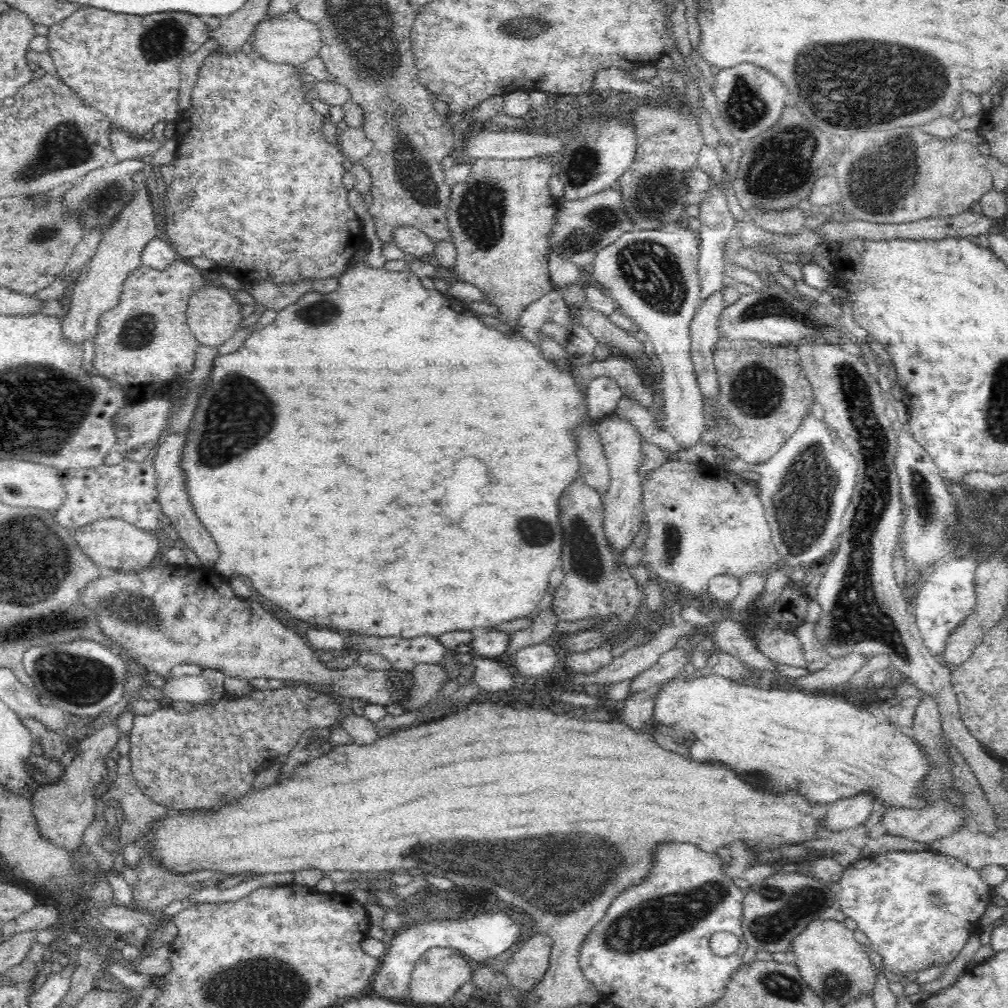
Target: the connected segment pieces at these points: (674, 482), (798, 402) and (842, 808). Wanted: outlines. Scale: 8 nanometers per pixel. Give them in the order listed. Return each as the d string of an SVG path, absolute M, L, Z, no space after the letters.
M666 460L664 464L660 464L660 468L648 472L646 476L642 476L642 521L647 522L649 533L646 539L646 549L642 556L642 562L647 564L650 576L658 582L671 582L676 586L677 590L690 593L695 596L705 596L709 580L719 574L729 574L740 580L749 572L769 573L772 568L780 568L782 566L780 553L777 552L776 546L772 542L770 525L764 517L764 505L760 500L760 489L746 482L734 472L727 471L722 466L710 464L709 462L698 462L698 464L690 464L689 462L680 462L679 460Z
M722 339L714 349L713 361L718 371L720 392L716 396L716 405L709 398L703 398L706 430L714 433L715 444L732 449L738 458L751 466L766 462L788 442L788 438L798 430L803 418L813 416L811 409L815 404L815 398L811 384L806 378L797 344L775 347L770 343L760 343L753 339Z
M870 792L858 793L848 800L846 798L838 800L836 804L830 806L824 820L824 828L838 832L866 824L874 810L872 806L875 805L874 795Z

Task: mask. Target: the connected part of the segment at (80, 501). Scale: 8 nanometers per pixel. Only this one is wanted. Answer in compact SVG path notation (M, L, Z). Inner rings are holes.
M153 458L144 462L124 459L116 465L105 465L92 468L78 468L68 472L59 472L60 482L64 485L66 497L56 510L56 523L74 531L86 524L106 518L122 519L138 528L157 532L163 520L160 503L156 492L156 471Z

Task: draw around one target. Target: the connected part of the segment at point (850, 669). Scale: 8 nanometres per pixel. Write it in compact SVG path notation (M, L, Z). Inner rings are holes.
M858 653L828 659L823 669L812 672L808 676L802 676L802 678L792 679L792 685L789 688L814 694L824 692L824 690L831 691L840 684L846 684L850 676L854 676L866 662L868 662L868 657Z

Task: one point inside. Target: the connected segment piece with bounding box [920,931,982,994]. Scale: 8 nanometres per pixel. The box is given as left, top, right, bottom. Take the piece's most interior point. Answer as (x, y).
(948, 975)

